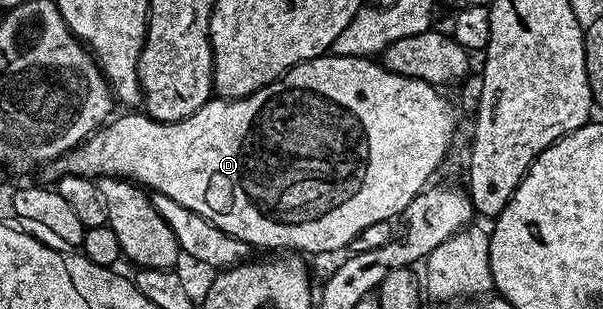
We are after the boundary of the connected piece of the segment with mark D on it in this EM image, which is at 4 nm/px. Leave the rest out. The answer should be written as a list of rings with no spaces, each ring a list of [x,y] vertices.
[[[327,54],[289,68],[279,80],[273,80],[250,96],[240,96],[237,100],[211,98],[204,106],[200,106],[200,110],[176,122],[153,120],[138,110],[127,111],[130,112],[127,116],[115,115],[109,123],[87,136],[78,147],[71,148],[65,155],[45,165],[44,172],[51,178],[116,176],[129,180],[151,193],[172,198],[172,202],[180,202],[180,206],[188,206],[188,210],[196,210],[196,214],[208,218],[213,224],[220,226],[220,230],[240,238],[255,249],[295,248],[298,252],[338,252],[341,248],[349,249],[352,238],[356,238],[360,230],[372,226],[372,222],[393,221],[401,217],[408,202],[412,202],[412,198],[416,198],[431,183],[430,175],[441,166],[442,159],[454,140],[454,108],[438,92],[441,91],[428,82],[388,71],[377,59]]]

